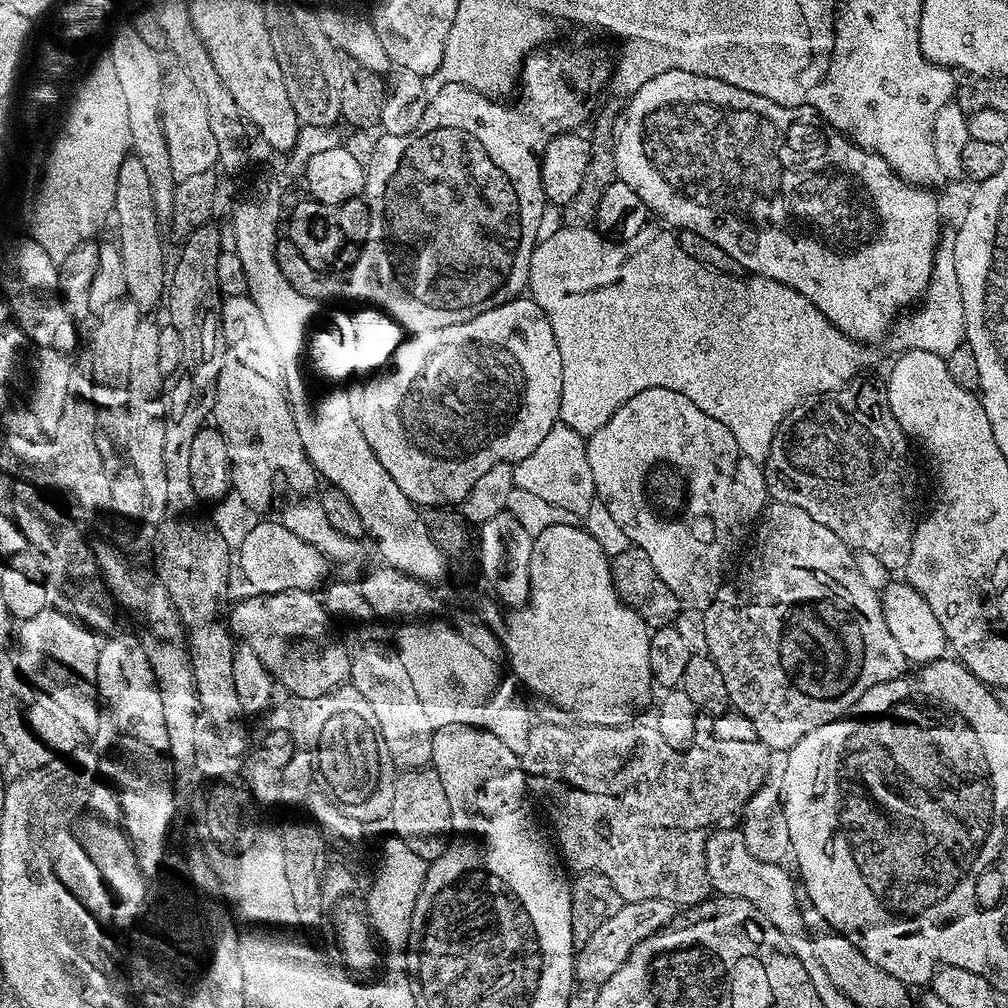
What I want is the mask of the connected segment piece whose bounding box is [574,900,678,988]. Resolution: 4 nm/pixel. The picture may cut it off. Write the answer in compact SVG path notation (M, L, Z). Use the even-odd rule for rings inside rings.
M643 900L642 902L626 902L614 918L602 922L598 926L598 931L590 937L590 942L579 945L578 951L574 956L574 980L577 985L586 988L596 988L605 984L630 958L634 946L638 946L640 940L645 940L653 936L660 929L668 927L678 915L677 905L666 902L665 900Z

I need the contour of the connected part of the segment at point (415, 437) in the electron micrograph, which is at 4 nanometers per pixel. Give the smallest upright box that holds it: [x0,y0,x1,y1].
[358,298,562,510]

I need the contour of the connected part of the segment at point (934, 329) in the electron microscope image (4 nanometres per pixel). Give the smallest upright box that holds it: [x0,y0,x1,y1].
[899,234,965,358]

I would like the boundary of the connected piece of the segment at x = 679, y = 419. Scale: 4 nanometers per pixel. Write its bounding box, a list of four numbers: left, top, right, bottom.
[586,388,769,608]

